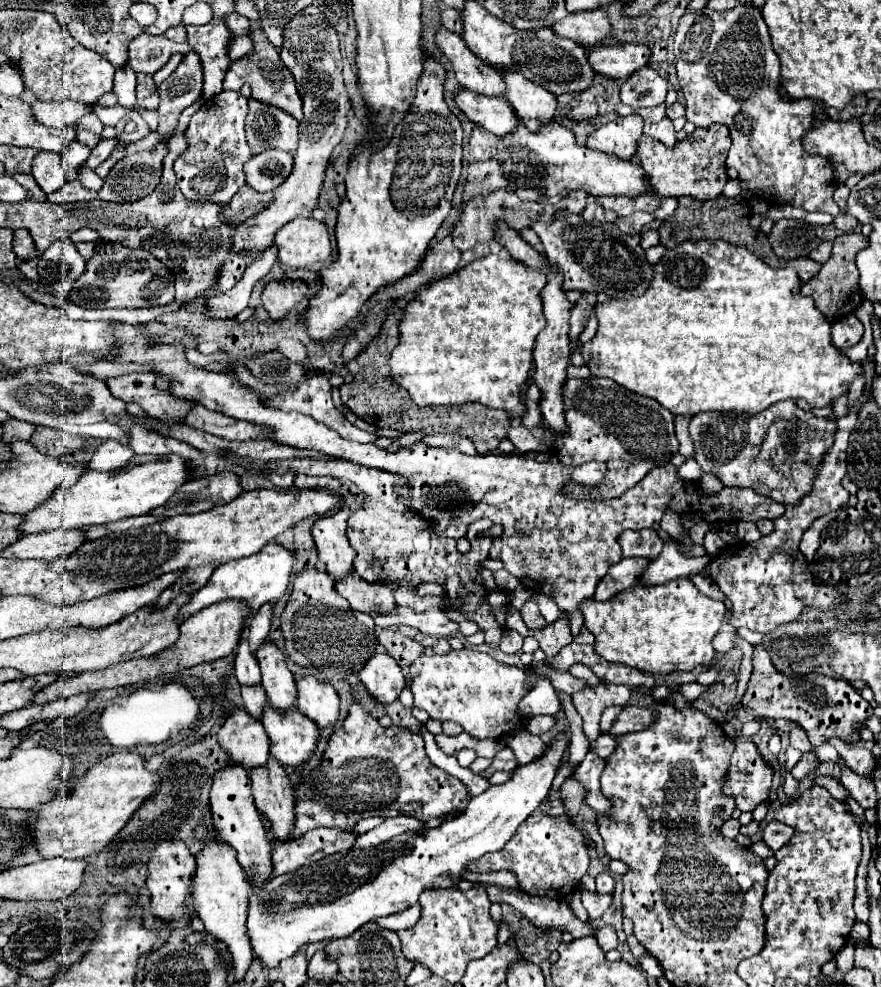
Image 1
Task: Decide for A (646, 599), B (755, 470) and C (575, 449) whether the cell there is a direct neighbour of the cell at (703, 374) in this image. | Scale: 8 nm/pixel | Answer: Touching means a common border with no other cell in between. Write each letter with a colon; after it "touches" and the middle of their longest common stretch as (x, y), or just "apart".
A: apart
B: touches (744, 412)
C: touches (636, 393)

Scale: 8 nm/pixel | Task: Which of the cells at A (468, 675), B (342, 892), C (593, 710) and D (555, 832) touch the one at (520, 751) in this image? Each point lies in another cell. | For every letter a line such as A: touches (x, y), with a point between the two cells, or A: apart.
A: touches (512, 732)
B: touches (534, 758)
C: apart
D: apart

